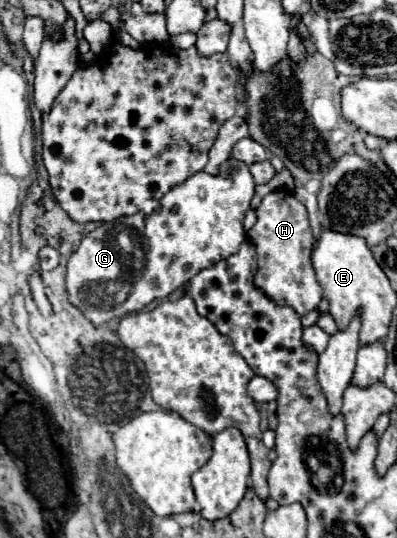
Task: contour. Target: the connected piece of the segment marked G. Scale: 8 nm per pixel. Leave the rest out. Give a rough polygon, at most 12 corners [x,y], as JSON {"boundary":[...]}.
{"boundary":[[224,161],[84,235],[68,299],[108,323],[246,241],[248,165]]}

